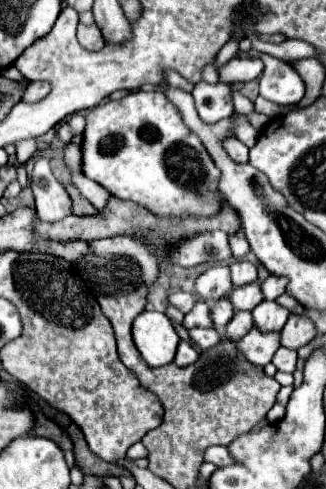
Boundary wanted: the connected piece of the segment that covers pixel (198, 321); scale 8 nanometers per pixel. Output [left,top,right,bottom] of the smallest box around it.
[184,299,212,329]

